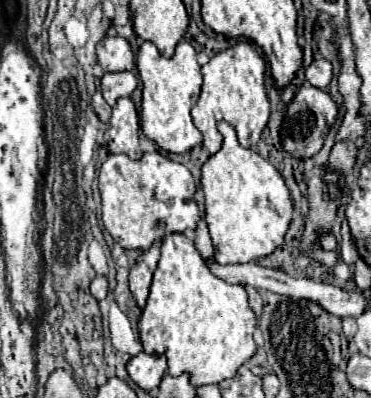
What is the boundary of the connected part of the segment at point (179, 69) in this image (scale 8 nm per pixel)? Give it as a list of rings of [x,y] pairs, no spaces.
[[[181,39],[177,43],[177,53],[171,59],[165,59],[153,43],[145,41],[137,53],[137,71],[143,81],[143,133],[169,153],[187,153],[195,145],[201,145],[201,131],[193,125],[189,113],[201,91],[201,67],[197,63],[197,51],[193,45]]]

